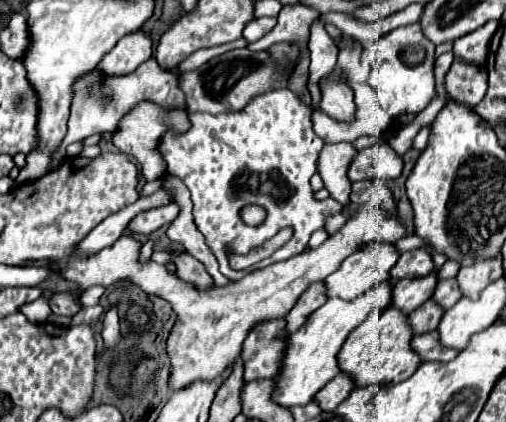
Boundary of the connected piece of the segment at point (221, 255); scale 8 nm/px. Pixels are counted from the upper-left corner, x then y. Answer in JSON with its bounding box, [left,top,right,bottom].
[160,88,342,282]

